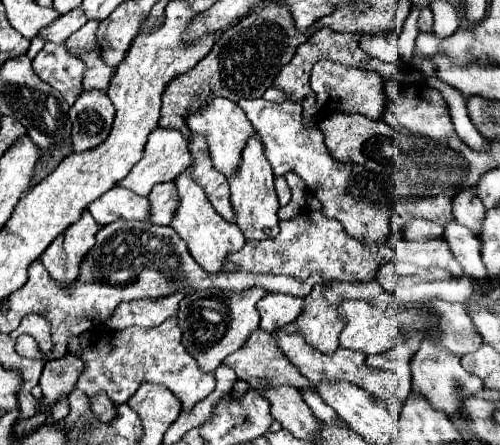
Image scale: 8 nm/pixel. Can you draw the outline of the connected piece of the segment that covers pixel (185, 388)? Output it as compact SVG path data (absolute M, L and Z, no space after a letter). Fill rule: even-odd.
M169 317L153 329L129 327L125 331L107 331L97 337L69 337L67 353L77 355L83 361L83 371L75 387L89 397L103 389L115 403L127 403L133 391L137 391L141 383L149 381L167 387L183 403L183 411L191 411L195 403L215 389L215 377L203 373L197 367L197 361L185 351L177 317Z

